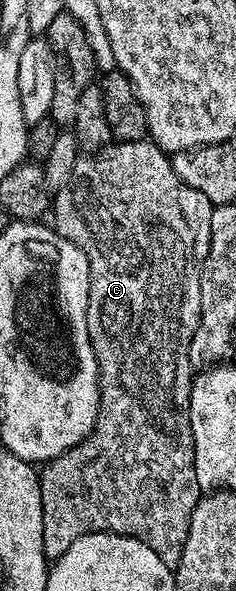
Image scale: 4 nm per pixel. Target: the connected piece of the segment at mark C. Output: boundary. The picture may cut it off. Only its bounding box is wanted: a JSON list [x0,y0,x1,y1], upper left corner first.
[40,142,214,568]

